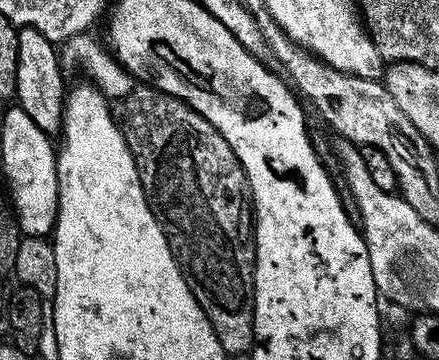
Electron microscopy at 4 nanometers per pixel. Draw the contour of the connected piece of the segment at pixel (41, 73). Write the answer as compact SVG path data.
M21 28L19 36L19 61L16 62L16 103L34 119L44 133L55 136L64 124L64 99L67 83L63 80L60 53L51 41L34 28Z

